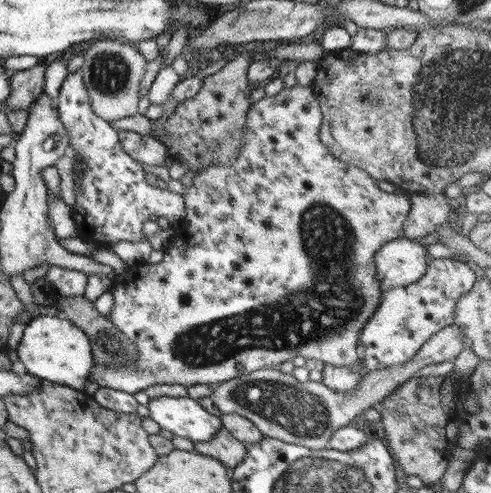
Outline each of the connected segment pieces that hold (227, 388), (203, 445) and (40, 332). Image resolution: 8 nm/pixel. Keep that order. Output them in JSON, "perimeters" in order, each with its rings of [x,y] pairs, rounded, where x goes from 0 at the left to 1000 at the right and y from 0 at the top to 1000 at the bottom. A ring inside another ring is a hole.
{"perimeters":[[[[914,657],[892,669],[870,694],[857,700],[837,730],[788,748],[764,748],[735,765],[729,783],[717,795],[692,799],[662,785],[656,775],[609,777],[597,761],[568,746],[527,748],[507,759],[440,779],[424,807],[444,830],[448,842],[485,842],[507,852],[536,886],[568,890],[572,897],[619,905],[629,913],[666,909],[666,895],[682,872],[719,860],[723,844],[739,838],[743,828],[770,822],[798,799],[829,767],[845,761],[874,738],[923,732],[943,710],[943,673],[927,657]]],[[[444,870],[418,897],[393,897],[395,917],[450,937],[462,953],[473,953],[499,927],[503,905],[487,897],[462,872]]],[[[79,639],[67,643],[45,669],[45,684],[33,704],[37,740],[51,757],[84,769],[88,775],[151,787],[171,797],[177,757],[191,726],[181,690],[165,665],[157,665],[126,639]]]]}

